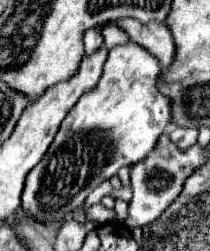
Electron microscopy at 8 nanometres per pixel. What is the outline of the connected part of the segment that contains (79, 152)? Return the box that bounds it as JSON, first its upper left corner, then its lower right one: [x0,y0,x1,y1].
[24,42,172,222]

